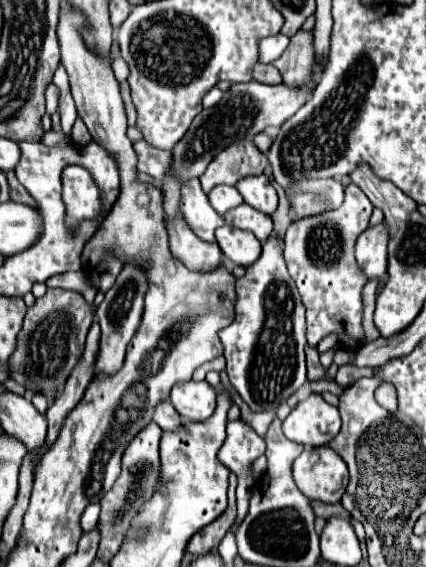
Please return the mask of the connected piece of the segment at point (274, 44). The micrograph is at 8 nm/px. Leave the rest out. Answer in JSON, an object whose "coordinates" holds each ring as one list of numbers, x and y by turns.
{"coordinates":[[274,34,268,38,262,38,258,44,258,58,264,64,270,64,274,60,280,58,280,54,286,50,288,46,288,38,284,34]]}

